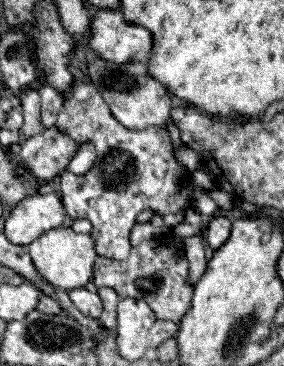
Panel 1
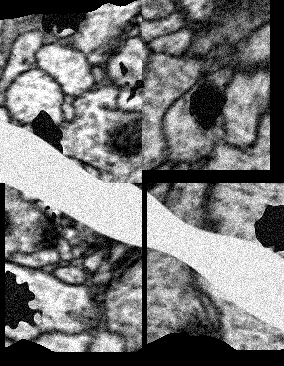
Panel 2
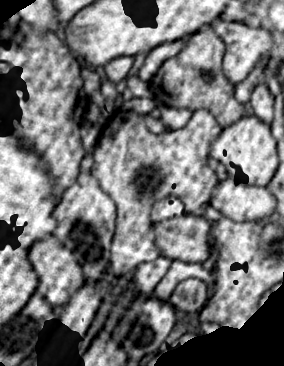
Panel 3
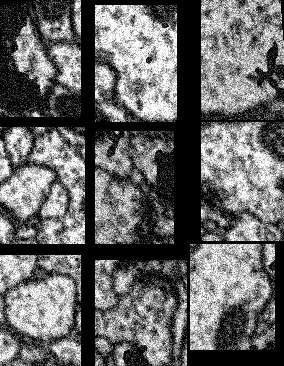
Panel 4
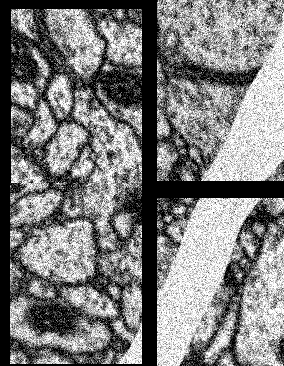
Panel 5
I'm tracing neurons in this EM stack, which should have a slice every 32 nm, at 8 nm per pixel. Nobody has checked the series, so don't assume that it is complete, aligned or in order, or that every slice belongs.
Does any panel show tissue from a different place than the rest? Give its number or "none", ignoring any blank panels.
none

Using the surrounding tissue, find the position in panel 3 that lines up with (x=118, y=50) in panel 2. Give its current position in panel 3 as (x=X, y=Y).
(x=210, y=242)

